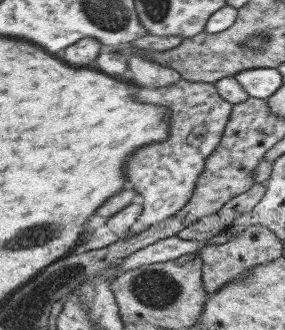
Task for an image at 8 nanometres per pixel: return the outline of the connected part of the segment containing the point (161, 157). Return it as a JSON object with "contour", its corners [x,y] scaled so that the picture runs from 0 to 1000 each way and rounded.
{"contour":[[[632,239],[604,258],[558,267],[498,267],[470,282],[484,306],[561,318],[593,333],[589,415],[561,433],[505,439],[442,494],[449,567],[481,582],[498,624],[491,652],[449,697],[453,712],[491,706],[628,639],[667,603],[688,548],[716,512],[716,488],[758,452],[786,379],[800,373],[818,318],[758,285],[758,261],[716,248]]]}

